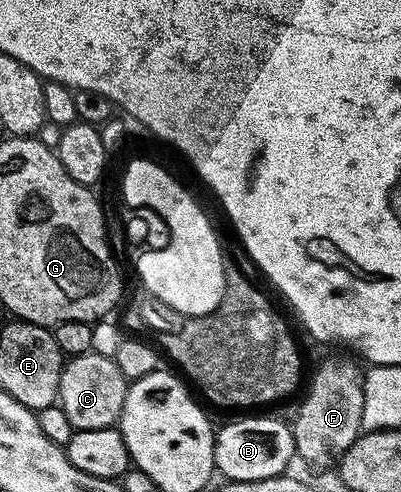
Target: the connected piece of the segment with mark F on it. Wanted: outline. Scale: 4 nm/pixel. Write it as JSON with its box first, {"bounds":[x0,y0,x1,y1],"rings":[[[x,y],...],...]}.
{"bounds":[294,356,366,466],"rings":[[[330,356],[317,368],[294,422],[295,453],[312,466],[331,466],[360,436],[366,414],[365,375],[350,359]]]}

